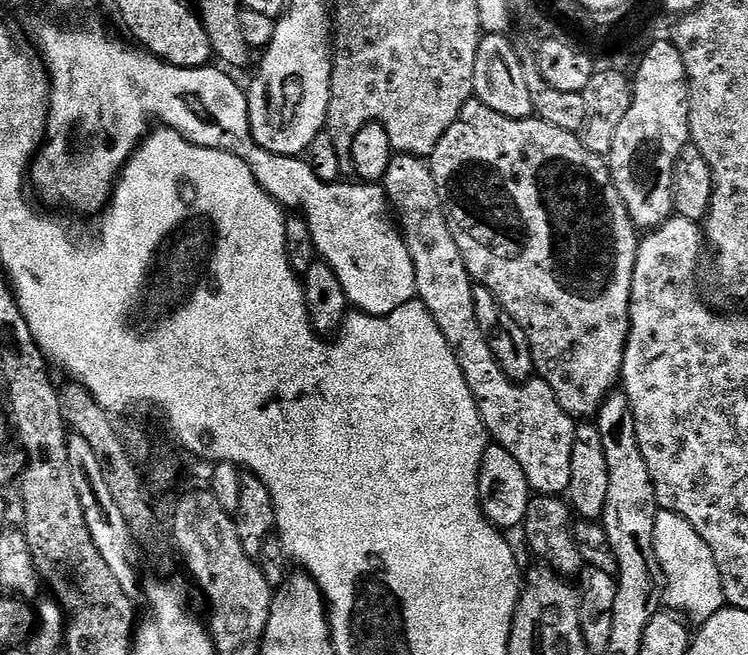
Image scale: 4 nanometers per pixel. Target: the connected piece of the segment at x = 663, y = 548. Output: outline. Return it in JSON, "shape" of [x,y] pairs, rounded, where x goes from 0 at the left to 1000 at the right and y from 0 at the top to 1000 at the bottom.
{"shape":[[[878,780],[874,797],[874,846],[882,861],[881,878],[885,881],[885,916],[894,930],[913,937],[921,948],[940,950],[949,945],[969,927],[968,896],[960,876],[960,858],[933,821],[933,809],[900,782]]]}

